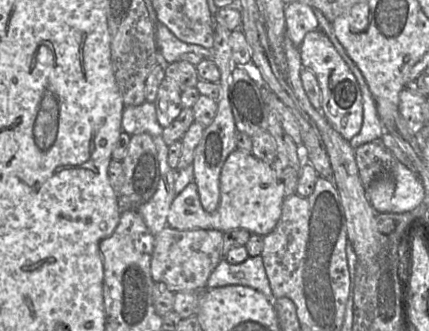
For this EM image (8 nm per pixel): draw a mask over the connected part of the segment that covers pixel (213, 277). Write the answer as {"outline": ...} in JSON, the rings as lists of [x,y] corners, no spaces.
{"outline":[[[260,255],[249,257],[240,264],[230,264],[223,259],[211,273],[205,290],[227,285],[253,288],[264,294],[274,305],[274,297]]]}

